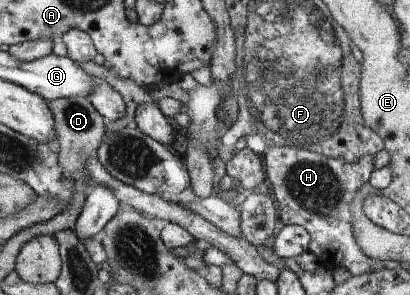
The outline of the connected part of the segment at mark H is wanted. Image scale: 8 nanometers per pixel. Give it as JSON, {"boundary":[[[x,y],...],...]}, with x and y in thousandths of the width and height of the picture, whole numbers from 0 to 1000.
{"boundary":[[[671,481],[668,498],[659,498],[641,522],[644,566],[651,600],[666,627],[671,671],[680,688],[683,766],[702,759],[722,759],[737,766],[751,786],[754,834],[749,851],[766,861],[780,898],[807,919],[817,905],[841,905],[859,936],[898,929],[912,915],[922,915],[937,902],[924,881],[910,881],[893,864],[859,800],[859,725],[854,722],[854,695],[863,675],[863,654],[898,617],[902,586],[917,569],[907,549],[910,529],[890,525],[873,549],[839,553],[829,536],[802,536],[751,512],[746,502],[688,495]]]}

